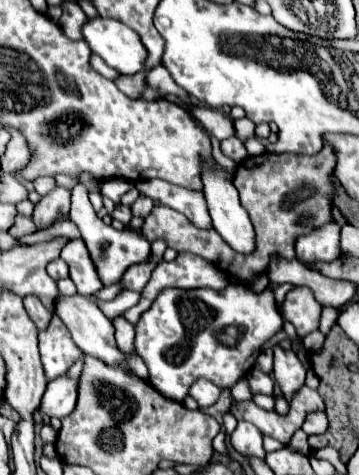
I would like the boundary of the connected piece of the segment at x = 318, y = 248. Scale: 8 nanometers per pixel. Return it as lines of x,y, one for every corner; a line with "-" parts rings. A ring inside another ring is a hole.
326,224
302,238
296,240
296,258
304,264
312,264
314,260
332,262
340,258
340,226

